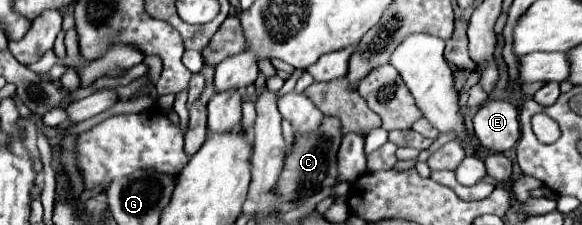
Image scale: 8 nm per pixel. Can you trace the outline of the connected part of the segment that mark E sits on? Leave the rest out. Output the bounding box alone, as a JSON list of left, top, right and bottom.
[474,100,520,152]

